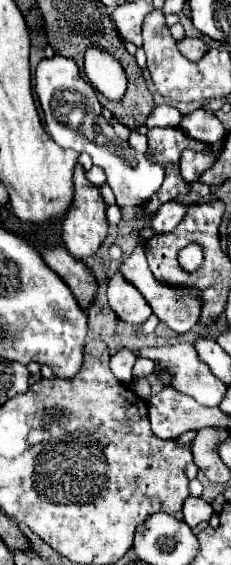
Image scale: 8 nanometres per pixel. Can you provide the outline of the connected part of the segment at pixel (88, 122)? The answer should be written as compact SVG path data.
M58 53L50 59L42 59L36 67L34 81L36 81L34 91L44 111L44 121L50 137L64 149L88 153L94 165L104 169L108 177L108 185L116 195L118 207L140 209L144 203L148 203L152 195L162 187L164 167L158 163L146 161L146 157L134 151L128 145L128 141L120 141L114 135L112 125L104 121L100 115L102 105L98 103L96 89L86 79L82 79L76 61Z

